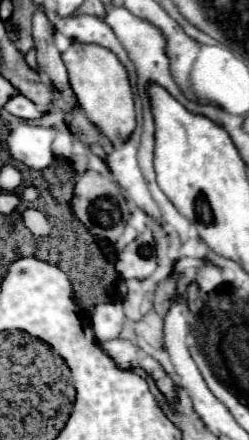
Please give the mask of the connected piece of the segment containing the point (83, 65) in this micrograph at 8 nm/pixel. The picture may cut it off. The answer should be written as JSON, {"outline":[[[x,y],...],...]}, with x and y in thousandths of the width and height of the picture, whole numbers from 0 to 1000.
{"outline":[[[285,98],[277,111],[253,120],[253,143],[269,152],[277,184],[309,216],[309,230],[365,270],[365,280],[382,280],[454,330],[486,330],[518,320],[526,302],[550,289],[542,230],[534,230],[518,166],[494,152],[494,143],[470,134],[470,125],[446,111],[398,102]]]}

